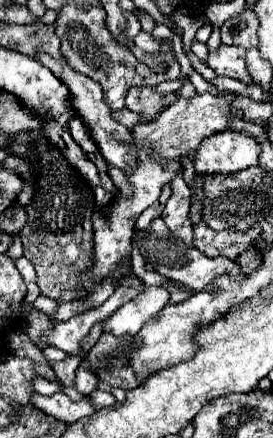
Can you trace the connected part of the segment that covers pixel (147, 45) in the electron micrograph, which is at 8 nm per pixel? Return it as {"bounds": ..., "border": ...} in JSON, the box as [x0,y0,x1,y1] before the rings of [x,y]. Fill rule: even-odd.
{"bounds":[135,31,161,51],"border":[[[141,31],[137,37],[135,37],[135,45],[143,51],[161,51],[161,41],[155,41],[151,37],[151,33],[145,33]]]}

